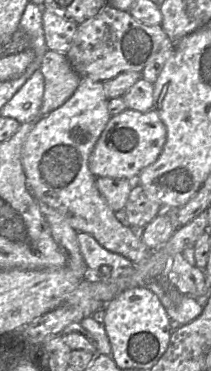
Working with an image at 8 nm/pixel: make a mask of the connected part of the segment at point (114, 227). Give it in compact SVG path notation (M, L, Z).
M81 78L74 94L59 108L44 117L39 117L25 139L21 151L21 162L26 177L26 185L36 201L41 201L60 212L77 232L94 237L105 249L124 256L133 264L150 256L151 250L140 237L140 231L126 224L121 214L116 214L106 203L96 186L96 177L88 165L89 157L101 133L111 118L108 99L103 82Z

